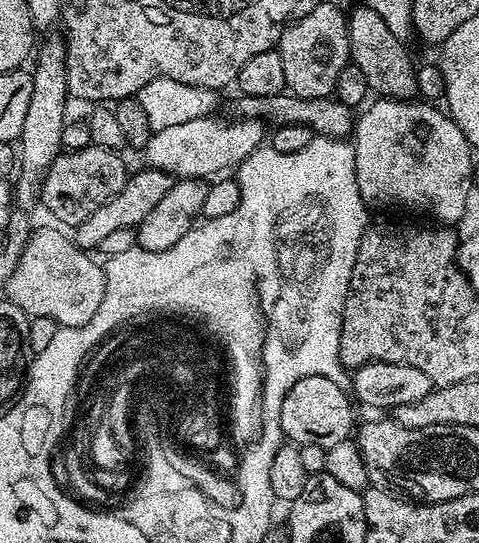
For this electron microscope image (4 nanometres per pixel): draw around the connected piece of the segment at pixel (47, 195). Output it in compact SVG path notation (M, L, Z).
M93 143L76 152L60 152L43 176L41 204L60 220L60 225L78 226L85 222L85 218L105 206L105 202L113 198L113 194L121 194L121 190L127 185L129 169L121 157L119 152L105 150Z

